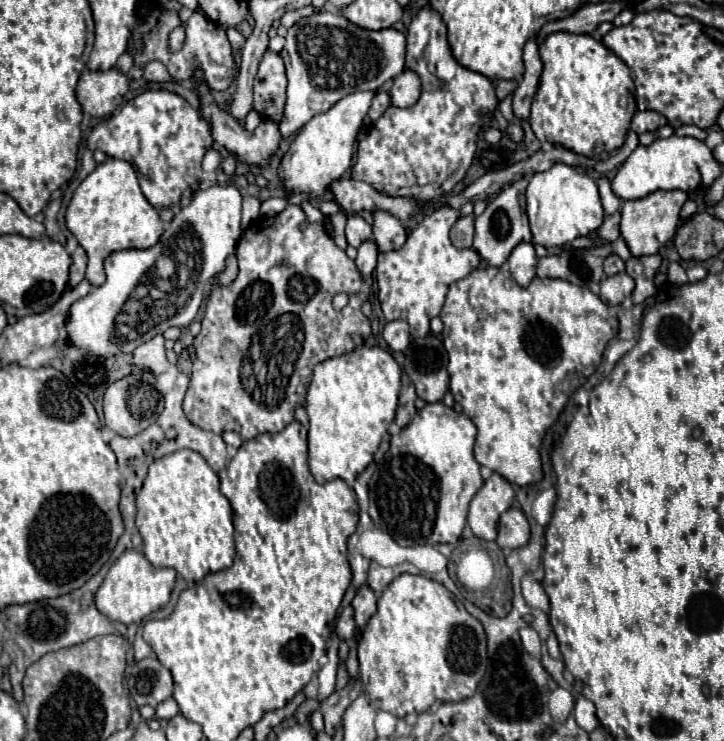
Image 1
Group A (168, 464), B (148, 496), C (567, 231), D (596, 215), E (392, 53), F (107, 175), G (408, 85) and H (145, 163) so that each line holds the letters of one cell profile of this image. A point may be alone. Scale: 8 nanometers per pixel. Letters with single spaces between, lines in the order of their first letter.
A B
C D
E
F
G
H

